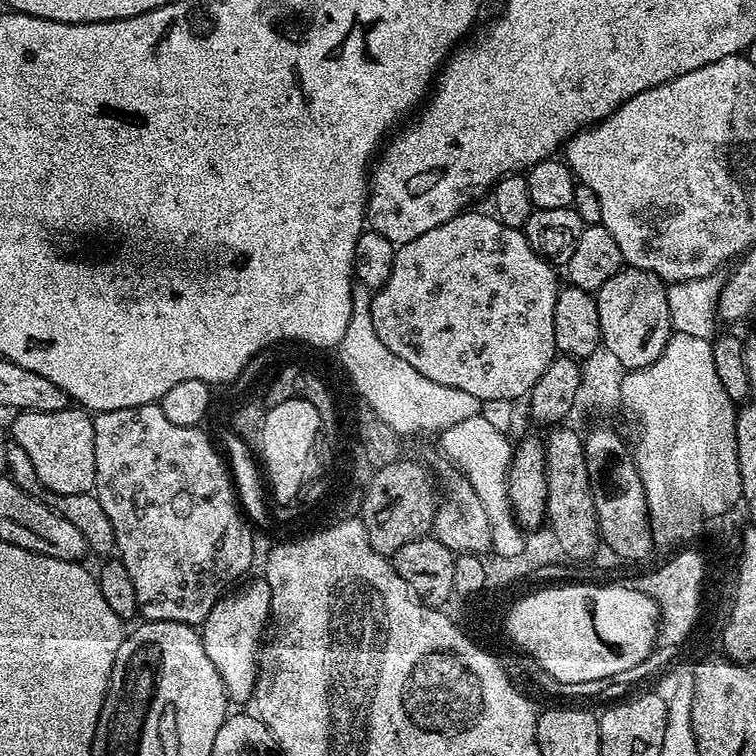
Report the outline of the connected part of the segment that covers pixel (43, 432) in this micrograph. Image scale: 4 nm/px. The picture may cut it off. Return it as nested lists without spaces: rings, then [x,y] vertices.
[[[79,406],[53,412],[16,412],[10,423],[11,443],[26,450],[44,488],[58,494],[92,492],[96,486],[92,416]]]

